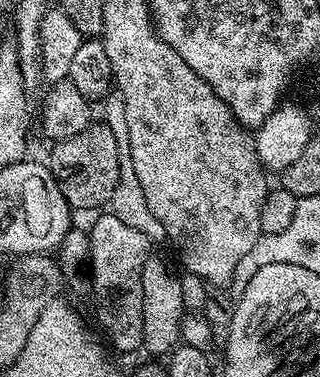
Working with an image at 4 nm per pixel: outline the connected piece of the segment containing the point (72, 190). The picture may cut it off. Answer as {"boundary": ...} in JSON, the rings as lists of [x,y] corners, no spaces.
{"boundary":[[[93,121],[91,126],[82,128],[78,136],[55,142],[51,148],[49,170],[56,178],[63,198],[73,211],[96,209],[99,211],[111,203],[114,187],[120,179],[118,144],[114,141],[114,132],[110,132],[110,128],[105,126],[103,121]]]}

